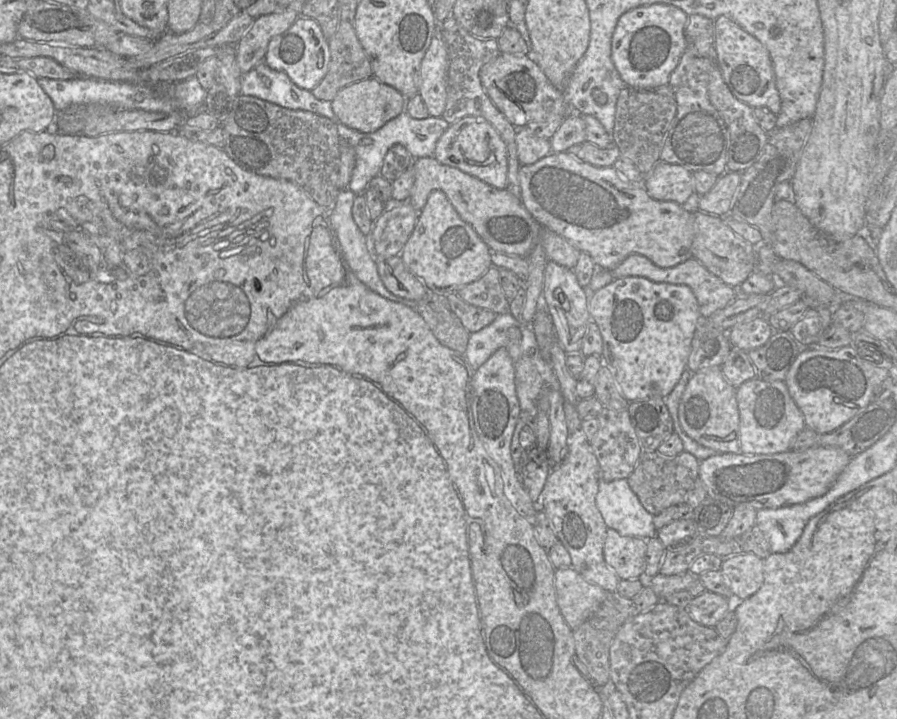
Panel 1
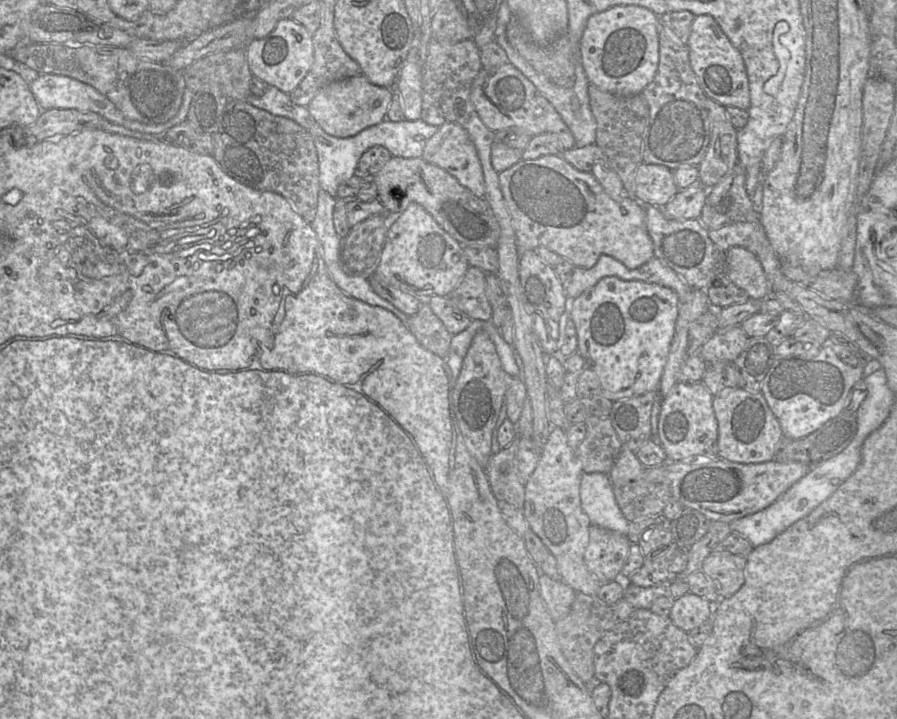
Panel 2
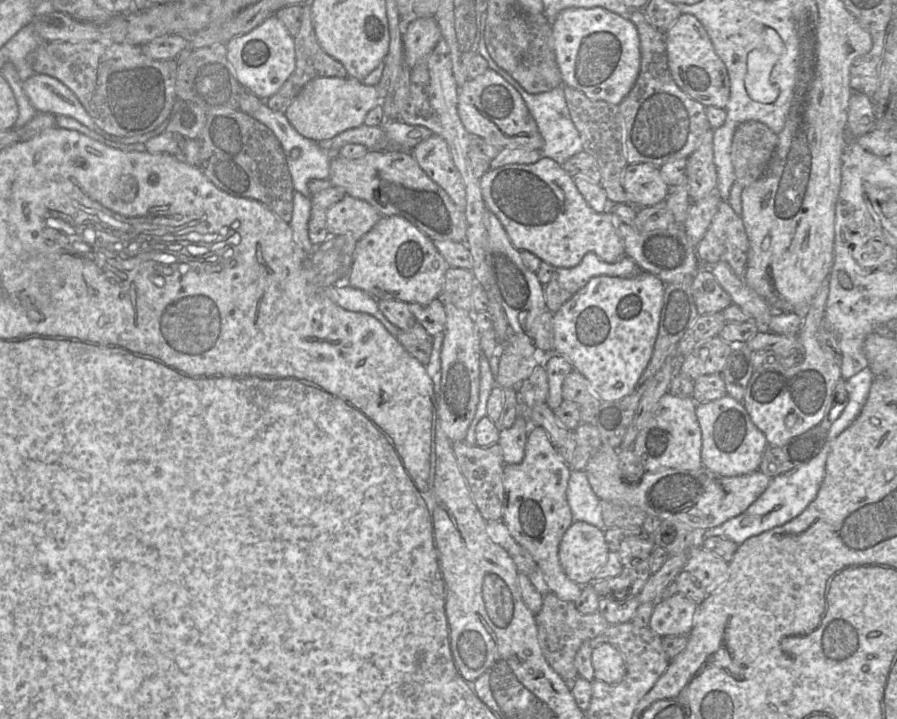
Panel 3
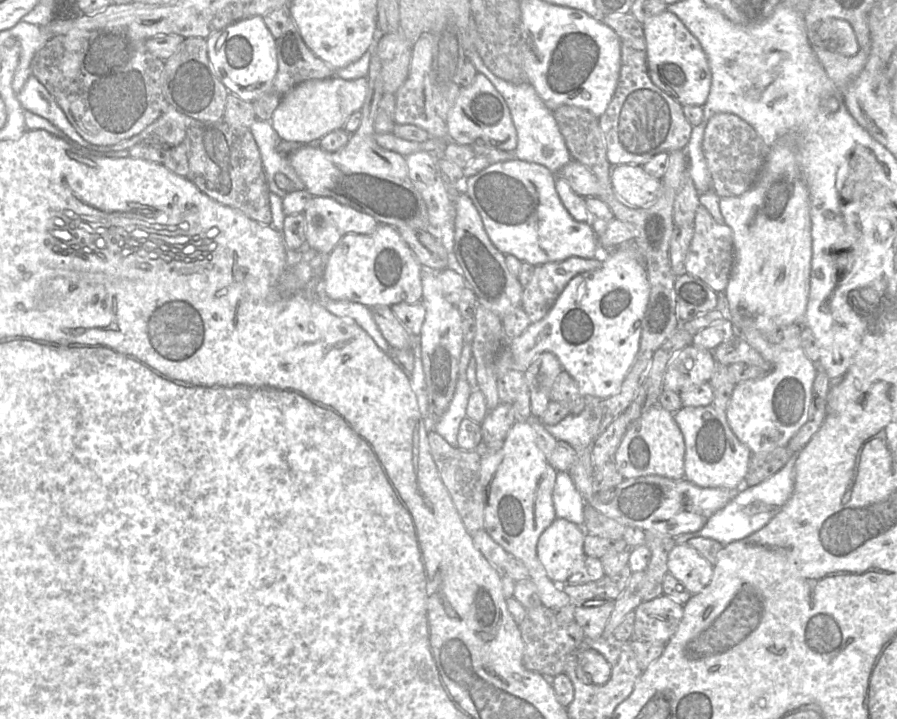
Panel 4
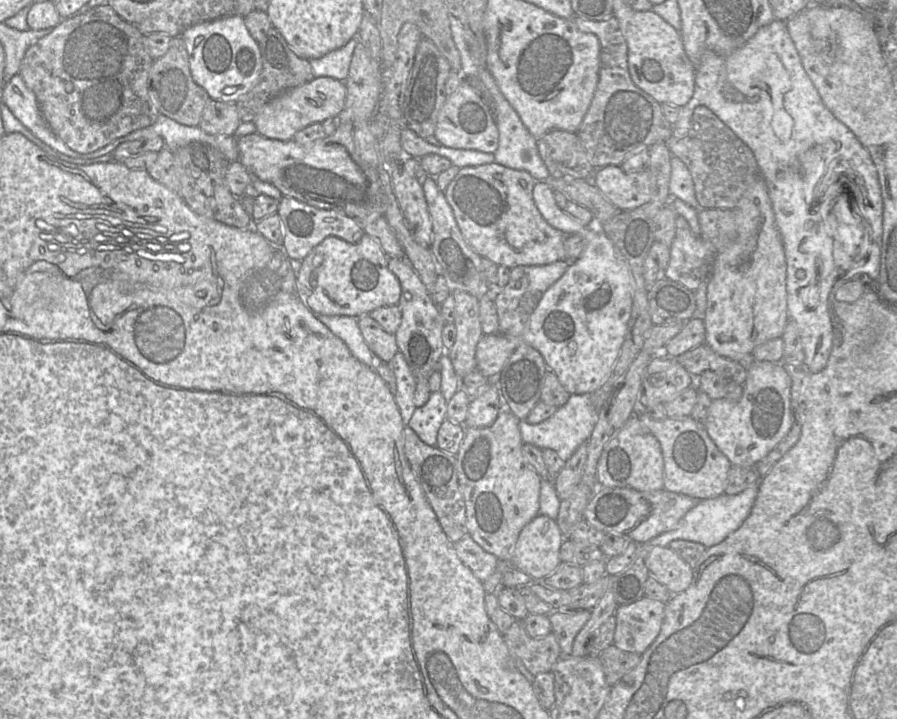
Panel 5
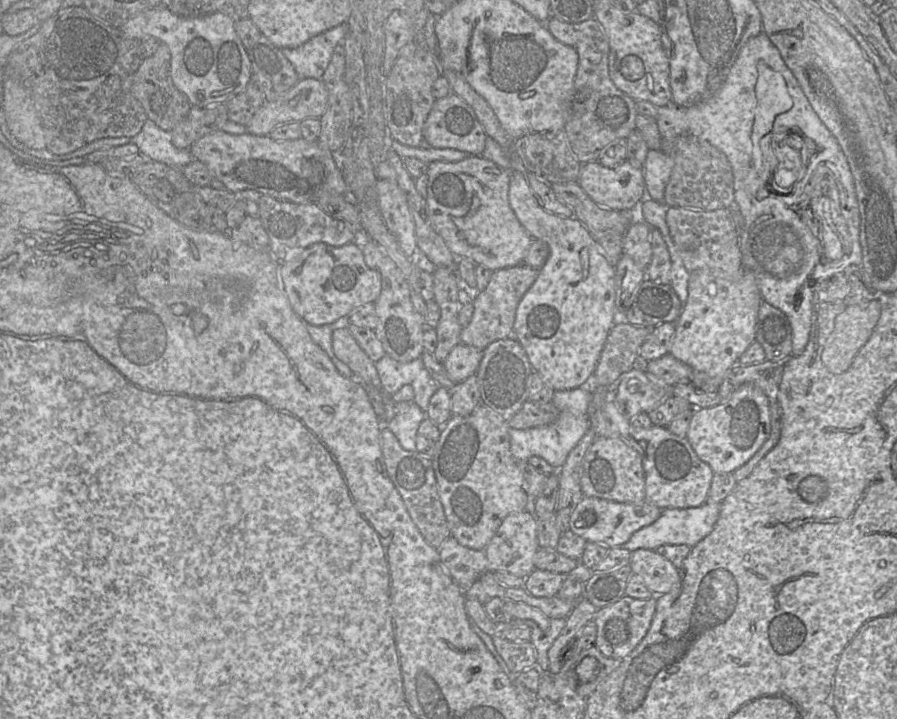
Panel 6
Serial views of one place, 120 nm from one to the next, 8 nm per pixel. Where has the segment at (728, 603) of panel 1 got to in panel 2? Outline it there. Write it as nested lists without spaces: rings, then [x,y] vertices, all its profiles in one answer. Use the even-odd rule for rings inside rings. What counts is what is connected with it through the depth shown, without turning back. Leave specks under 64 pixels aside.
[[[687,593],[674,600],[669,618],[675,626],[689,632],[711,621],[715,604],[695,594]]]

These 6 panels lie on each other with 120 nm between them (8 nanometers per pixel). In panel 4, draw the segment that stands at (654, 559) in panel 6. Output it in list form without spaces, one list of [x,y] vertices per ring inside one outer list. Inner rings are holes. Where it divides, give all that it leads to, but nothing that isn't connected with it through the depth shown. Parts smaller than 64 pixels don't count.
[[[687,544],[676,545],[668,555],[668,573],[692,594],[700,593],[710,583],[714,564]]]

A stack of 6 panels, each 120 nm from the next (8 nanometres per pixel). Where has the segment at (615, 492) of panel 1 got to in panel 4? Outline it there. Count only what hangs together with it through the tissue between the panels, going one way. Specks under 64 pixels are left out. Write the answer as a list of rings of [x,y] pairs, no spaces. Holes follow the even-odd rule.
[[[558,472],[553,489],[553,505],[557,518],[583,526],[586,501],[577,490],[569,472]]]

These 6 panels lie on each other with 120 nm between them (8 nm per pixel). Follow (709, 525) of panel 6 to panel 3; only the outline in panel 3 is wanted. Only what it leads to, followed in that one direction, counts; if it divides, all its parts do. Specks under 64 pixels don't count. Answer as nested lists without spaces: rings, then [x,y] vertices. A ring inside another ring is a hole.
[[[825,448],[807,464],[785,474],[771,478],[766,490],[740,515],[719,526],[707,529],[703,537],[720,536],[742,544],[746,539],[781,526],[800,515],[816,498],[825,476],[825,466],[830,448]]]

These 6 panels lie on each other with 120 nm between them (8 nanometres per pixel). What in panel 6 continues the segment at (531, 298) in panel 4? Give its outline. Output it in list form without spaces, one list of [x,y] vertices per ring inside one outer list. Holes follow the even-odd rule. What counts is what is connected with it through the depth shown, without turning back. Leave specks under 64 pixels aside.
[[[525,265],[495,271],[488,284],[473,298],[473,314],[460,334],[460,344],[484,349],[490,343],[512,337],[518,305],[538,277],[539,269]]]

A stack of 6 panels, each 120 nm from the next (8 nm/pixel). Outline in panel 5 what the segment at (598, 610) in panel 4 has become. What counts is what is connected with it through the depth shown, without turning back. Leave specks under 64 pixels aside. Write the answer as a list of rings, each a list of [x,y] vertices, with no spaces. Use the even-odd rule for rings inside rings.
[[[591,610],[552,612],[549,615],[551,633],[559,643],[562,656],[569,656],[575,637],[591,617]]]

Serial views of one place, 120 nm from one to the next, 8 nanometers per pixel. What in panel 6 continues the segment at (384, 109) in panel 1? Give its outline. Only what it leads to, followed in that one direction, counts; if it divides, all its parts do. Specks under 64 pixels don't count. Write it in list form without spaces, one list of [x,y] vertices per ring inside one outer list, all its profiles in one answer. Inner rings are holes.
[[[300,79],[286,93],[261,108],[248,123],[248,132],[268,136],[276,127],[290,122],[320,118],[328,103],[328,90],[321,79]]]

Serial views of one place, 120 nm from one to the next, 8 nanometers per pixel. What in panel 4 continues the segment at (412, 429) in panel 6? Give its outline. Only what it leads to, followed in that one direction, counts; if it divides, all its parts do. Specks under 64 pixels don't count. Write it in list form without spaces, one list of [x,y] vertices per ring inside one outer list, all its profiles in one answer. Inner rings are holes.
[[[465,343],[460,360],[460,377],[456,392],[445,413],[434,422],[431,429],[451,445],[457,444],[459,424],[461,420],[465,419],[464,409],[469,394],[472,392],[472,387],[466,378],[466,369],[471,360],[471,356],[470,343]]]

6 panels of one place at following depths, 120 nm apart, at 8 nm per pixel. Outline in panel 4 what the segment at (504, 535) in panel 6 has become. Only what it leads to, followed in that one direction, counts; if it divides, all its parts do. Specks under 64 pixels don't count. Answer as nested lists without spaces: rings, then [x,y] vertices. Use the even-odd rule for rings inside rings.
[[[556,518],[546,528],[537,543],[537,556],[544,566],[548,577],[558,583],[566,584],[567,580],[584,567],[587,556],[584,552],[584,540],[587,533],[583,526],[562,518]]]

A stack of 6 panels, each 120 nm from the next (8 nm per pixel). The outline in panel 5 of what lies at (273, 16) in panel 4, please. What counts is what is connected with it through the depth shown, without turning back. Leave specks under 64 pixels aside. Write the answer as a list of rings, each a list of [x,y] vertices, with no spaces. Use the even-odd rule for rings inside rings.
[[[265,10],[252,11],[244,18],[244,22],[259,46],[262,71],[256,85],[238,99],[236,106],[241,122],[253,122],[259,111],[275,97],[309,82],[315,77],[310,61],[293,52],[282,34],[273,26]]]

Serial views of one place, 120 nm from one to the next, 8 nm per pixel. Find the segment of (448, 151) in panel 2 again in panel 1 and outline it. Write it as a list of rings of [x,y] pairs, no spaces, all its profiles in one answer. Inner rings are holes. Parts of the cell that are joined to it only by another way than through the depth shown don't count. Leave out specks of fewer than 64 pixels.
[[[467,116],[451,124],[438,139],[433,158],[495,188],[509,185],[507,146],[494,126],[483,119]]]

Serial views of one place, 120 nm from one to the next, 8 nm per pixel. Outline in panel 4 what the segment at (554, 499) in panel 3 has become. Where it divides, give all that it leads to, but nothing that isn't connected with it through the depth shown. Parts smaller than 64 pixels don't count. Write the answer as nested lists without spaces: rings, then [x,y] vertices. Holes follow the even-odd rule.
[[[516,421],[511,427],[509,433],[507,434],[503,445],[499,449],[495,451],[484,451],[483,447],[480,447],[480,449],[483,451],[483,454],[481,456],[481,463],[480,463],[480,482],[486,492],[486,499],[487,499],[487,504],[486,504],[486,508],[484,512],[483,528],[491,536],[491,538],[500,546],[502,546],[511,556],[521,560],[525,564],[525,566],[529,570],[530,579],[536,585],[541,605],[554,610],[554,609],[561,608],[562,606],[569,604],[570,603],[569,596],[564,592],[562,588],[562,585],[564,584],[558,584],[552,581],[548,577],[544,566],[542,565],[542,563],[540,562],[537,556],[537,543],[538,543],[539,537],[541,536],[543,531],[546,528],[548,528],[552,524],[552,522],[557,518],[556,513],[555,513],[555,508],[553,505],[553,489],[554,489],[554,485],[556,482],[558,472],[550,465],[550,463],[546,459],[543,452],[537,446],[536,433],[533,427],[527,421]]]

